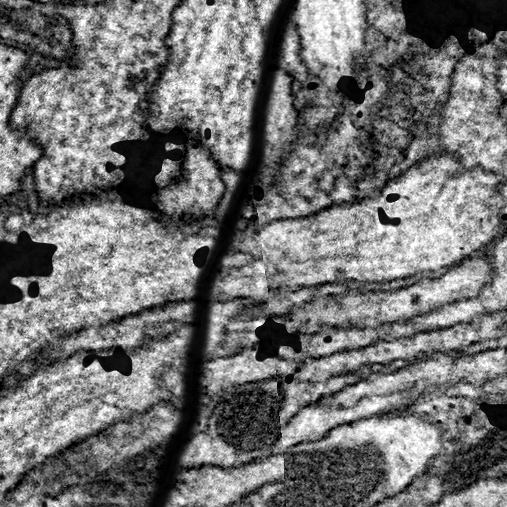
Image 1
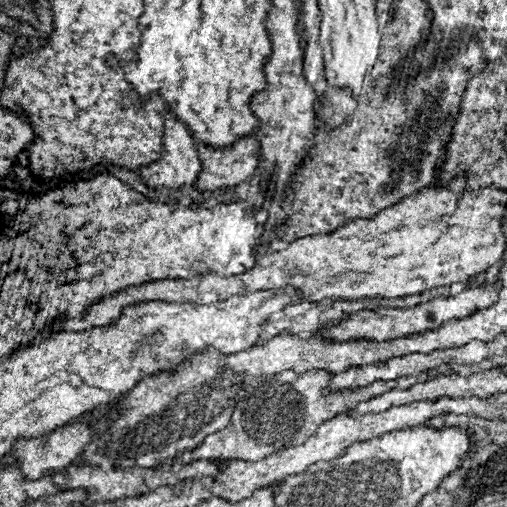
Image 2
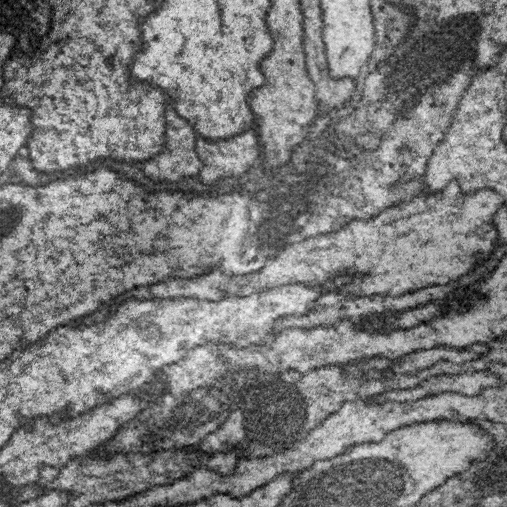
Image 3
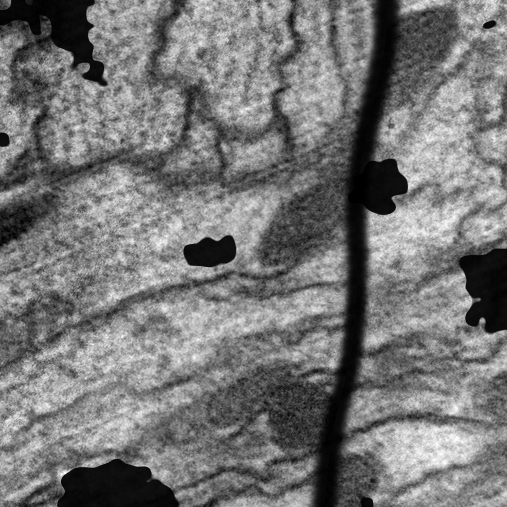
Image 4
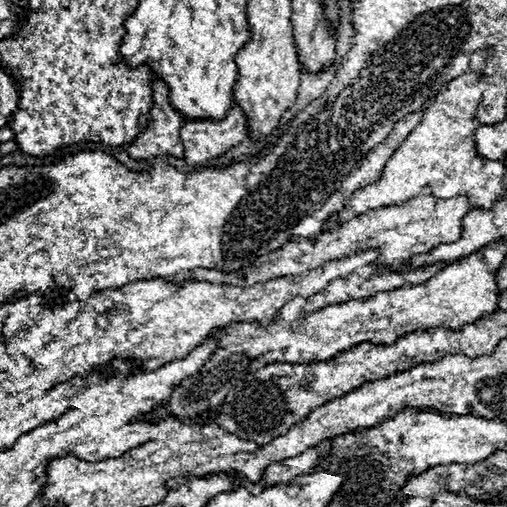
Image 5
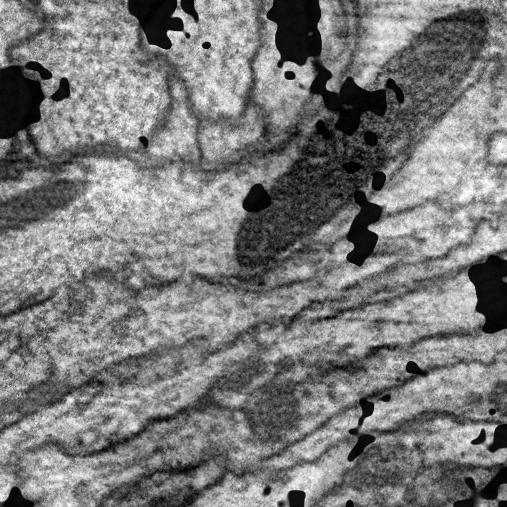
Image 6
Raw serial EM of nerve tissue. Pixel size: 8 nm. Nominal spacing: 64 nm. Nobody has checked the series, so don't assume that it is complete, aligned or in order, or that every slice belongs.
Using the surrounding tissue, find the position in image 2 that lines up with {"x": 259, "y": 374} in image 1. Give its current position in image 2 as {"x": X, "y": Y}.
{"x": 278, "y": 366}

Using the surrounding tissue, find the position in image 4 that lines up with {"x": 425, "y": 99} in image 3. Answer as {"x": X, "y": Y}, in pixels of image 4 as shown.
{"x": 394, "y": 96}

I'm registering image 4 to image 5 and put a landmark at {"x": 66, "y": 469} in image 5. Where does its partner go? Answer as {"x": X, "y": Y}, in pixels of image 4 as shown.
{"x": 66, "y": 464}

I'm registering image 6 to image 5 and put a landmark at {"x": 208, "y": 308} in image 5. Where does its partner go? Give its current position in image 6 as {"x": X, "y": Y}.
{"x": 225, "y": 314}

